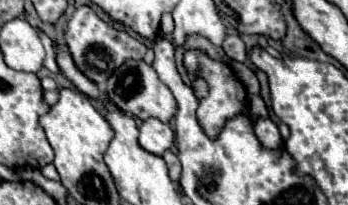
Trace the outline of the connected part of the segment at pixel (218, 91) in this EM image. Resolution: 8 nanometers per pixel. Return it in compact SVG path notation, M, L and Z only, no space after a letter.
M187 50L187 52L185 52L185 66L187 66L187 70L189 70L191 76L195 74L195 68L199 66L201 76L203 76L205 82L209 84L209 98L203 98L203 100L201 100L201 104L199 104L199 108L197 108L197 118L199 118L203 130L205 130L211 138L215 138L217 132L223 128L225 120L231 118L231 116L235 116L235 114L239 114L241 108L245 106L245 88L241 86L241 82L235 78L233 70L231 70L227 64L215 62L215 60L207 58L207 56L201 54L201 52Z

